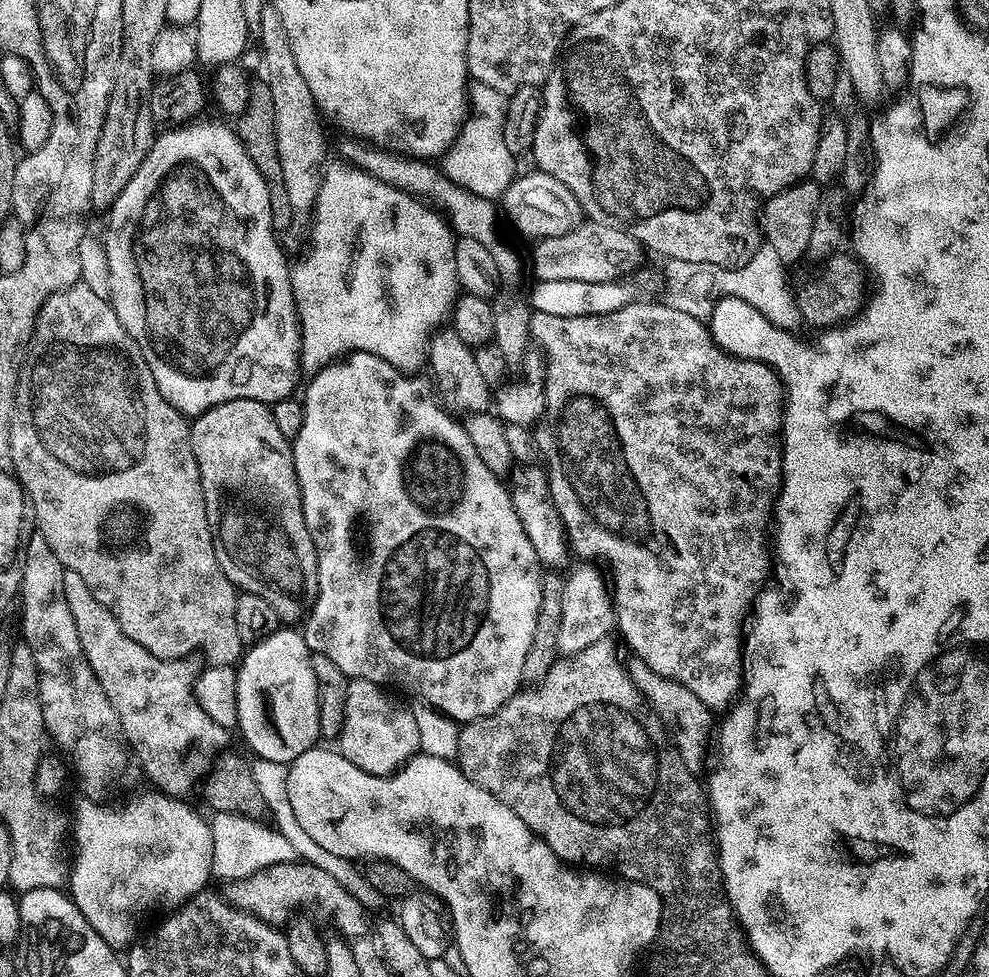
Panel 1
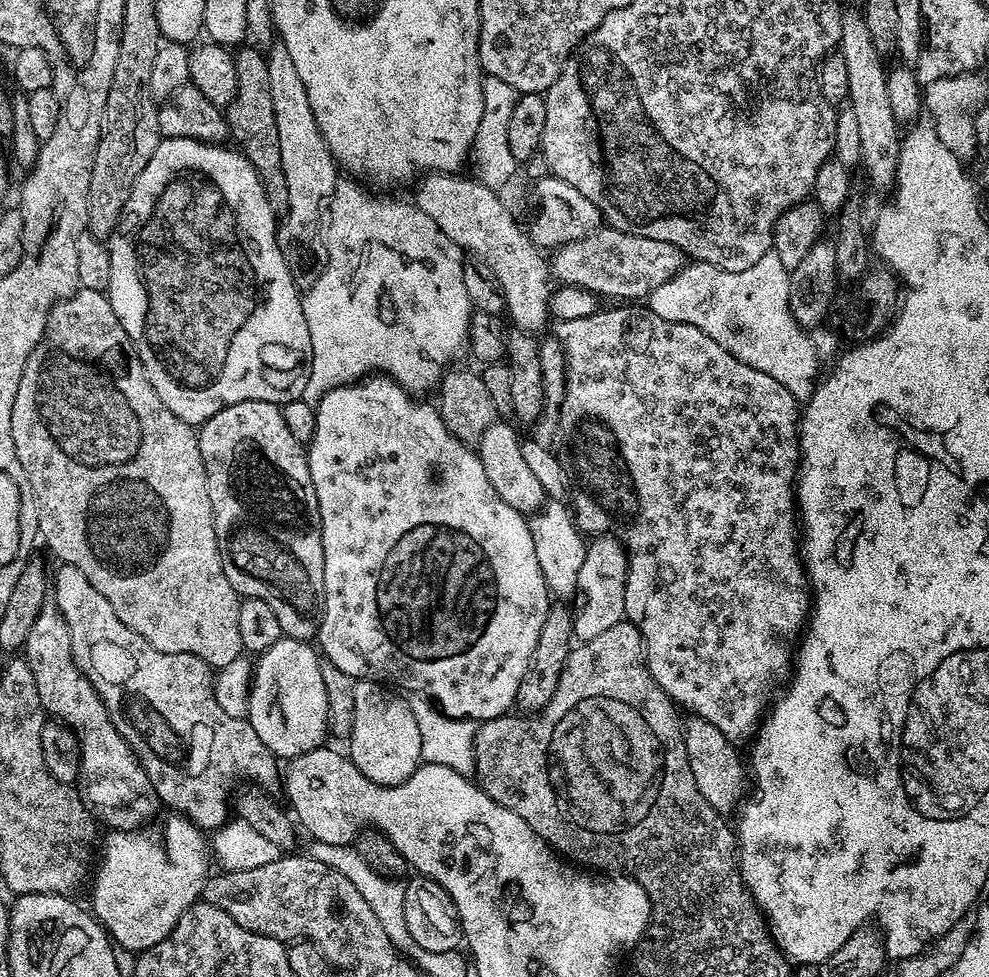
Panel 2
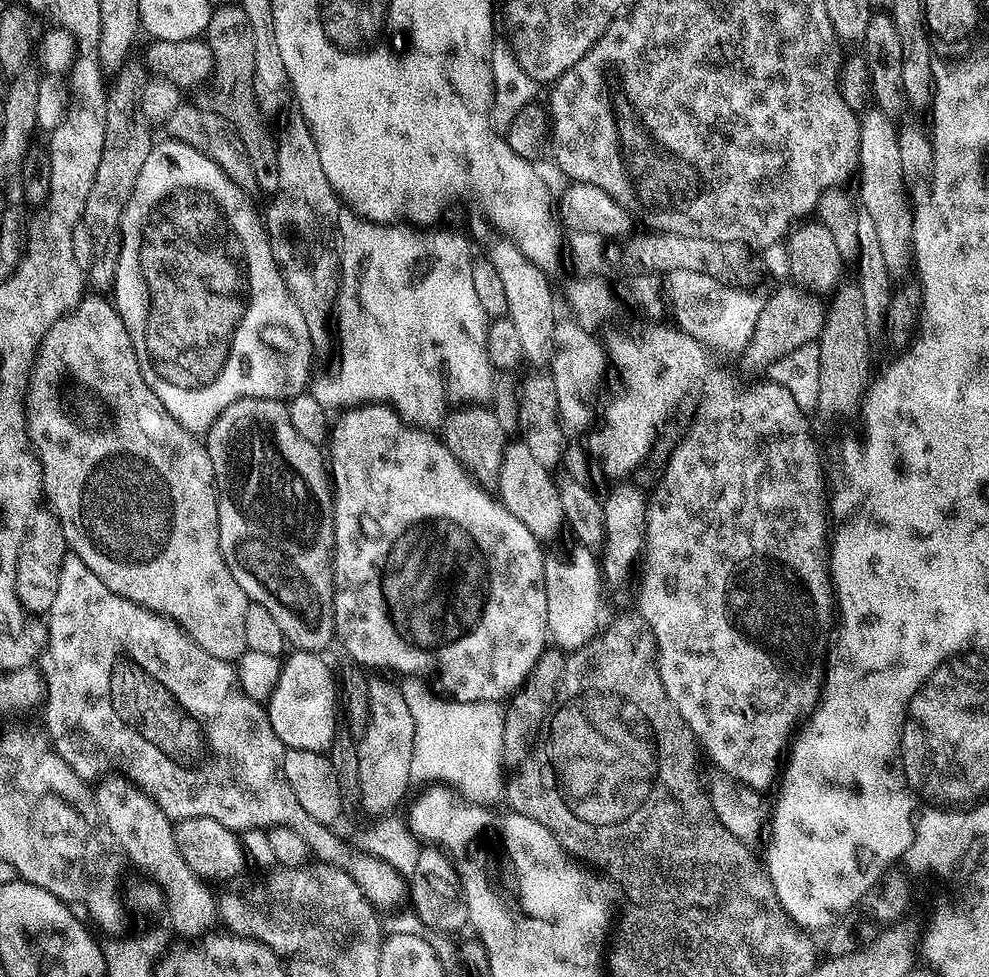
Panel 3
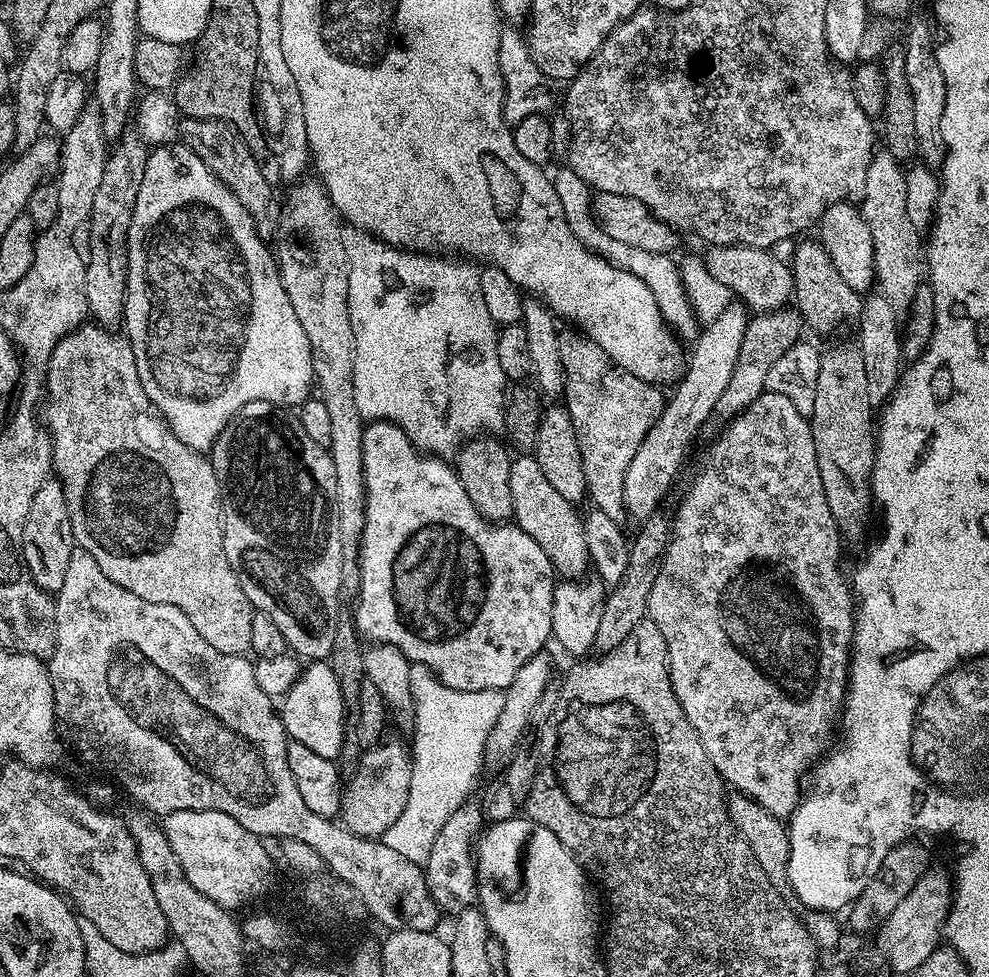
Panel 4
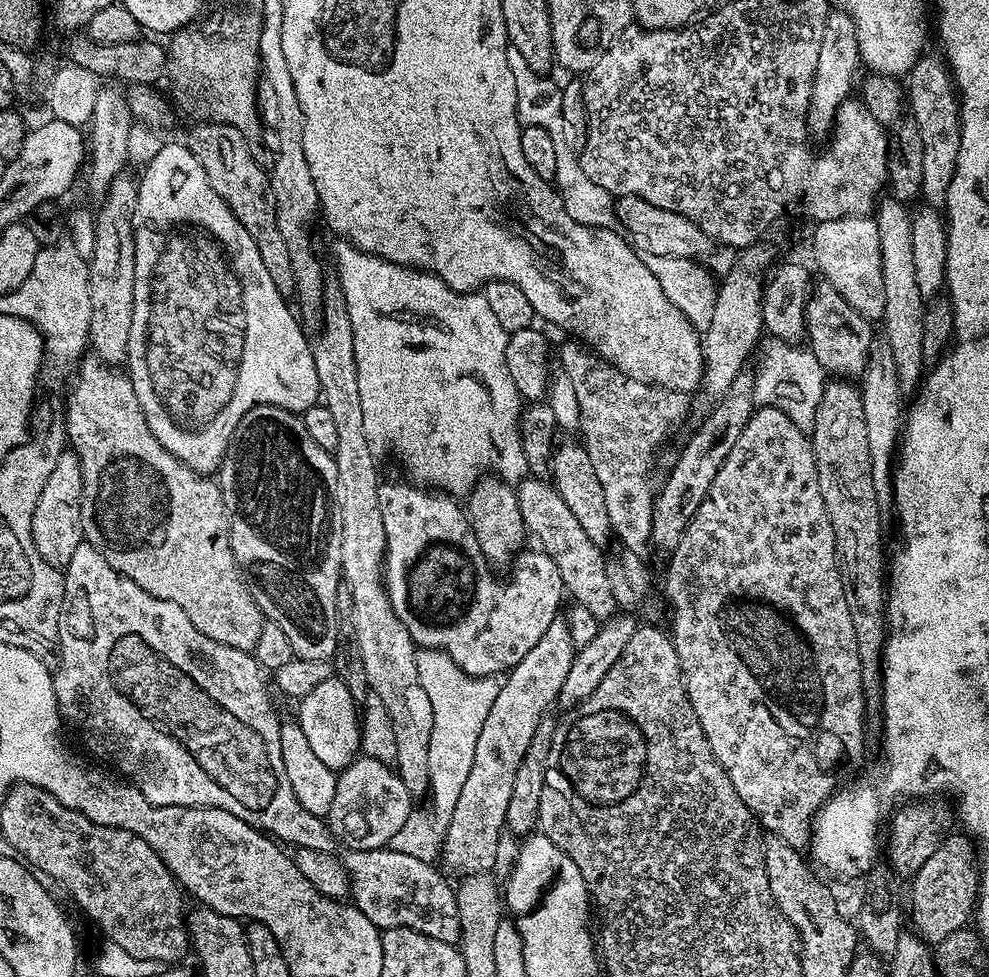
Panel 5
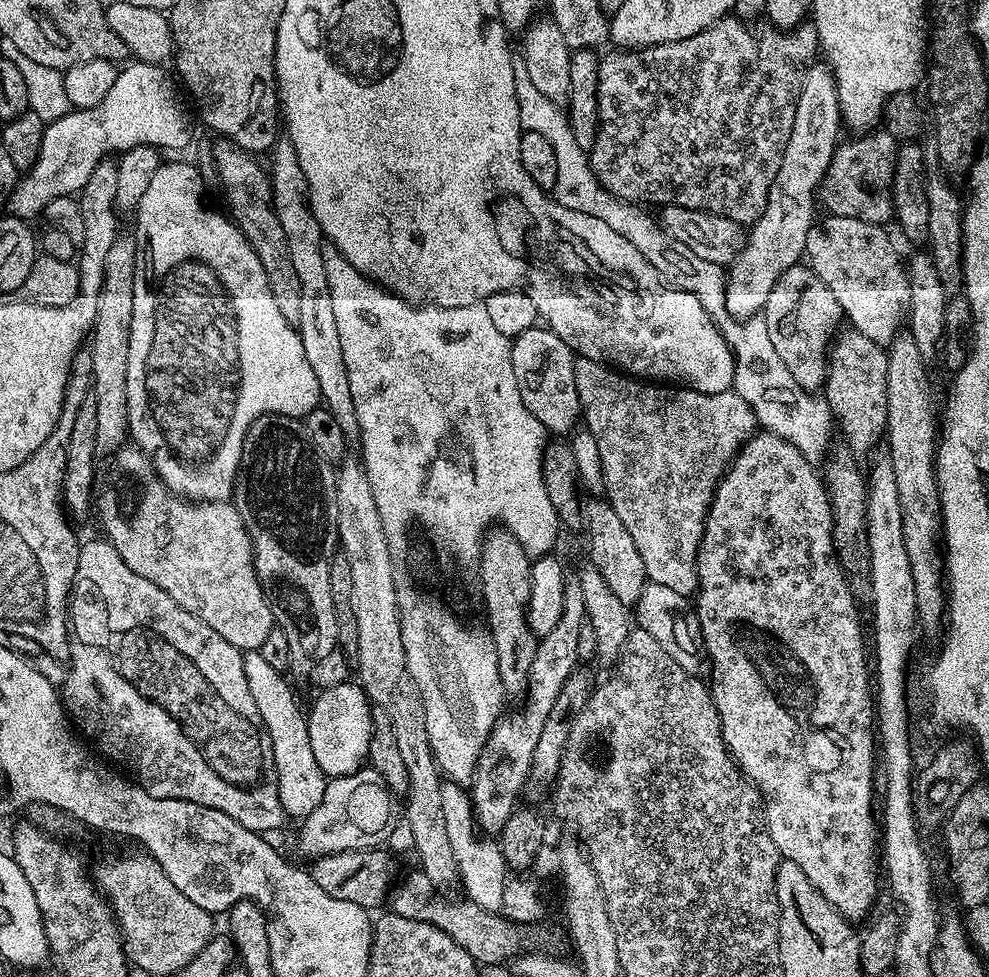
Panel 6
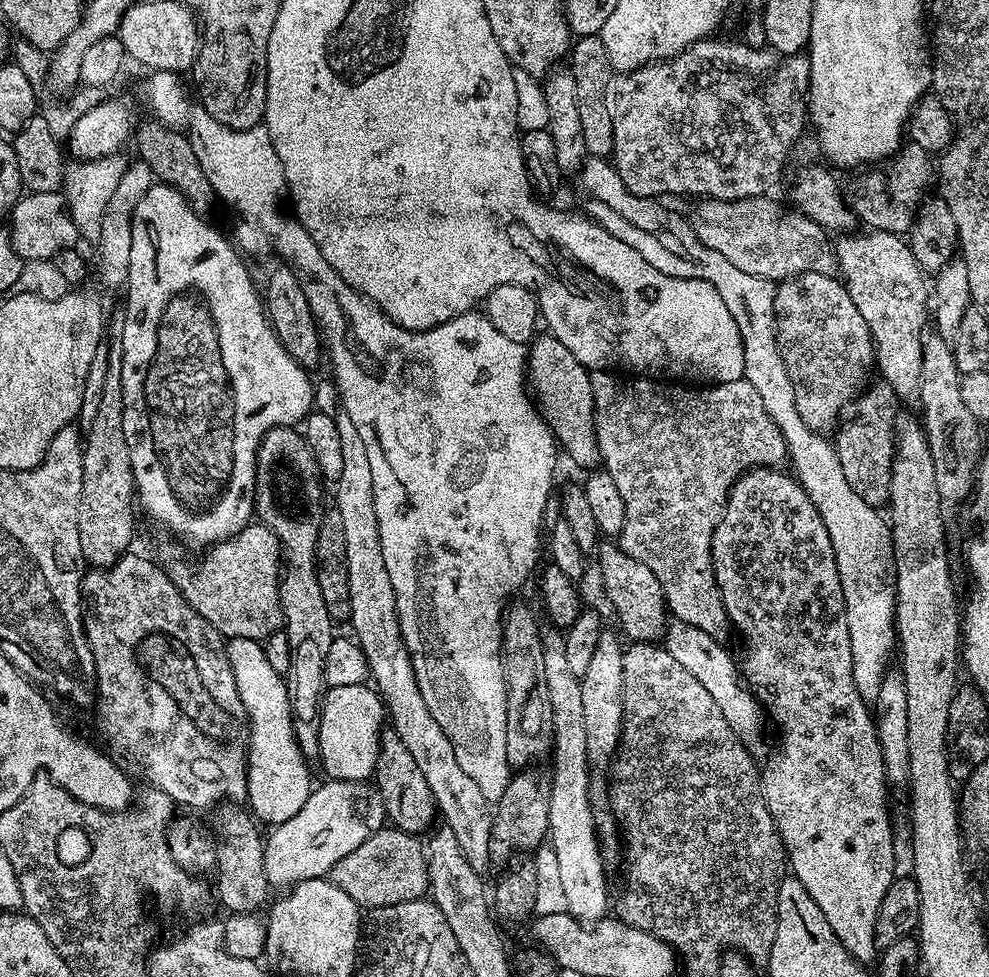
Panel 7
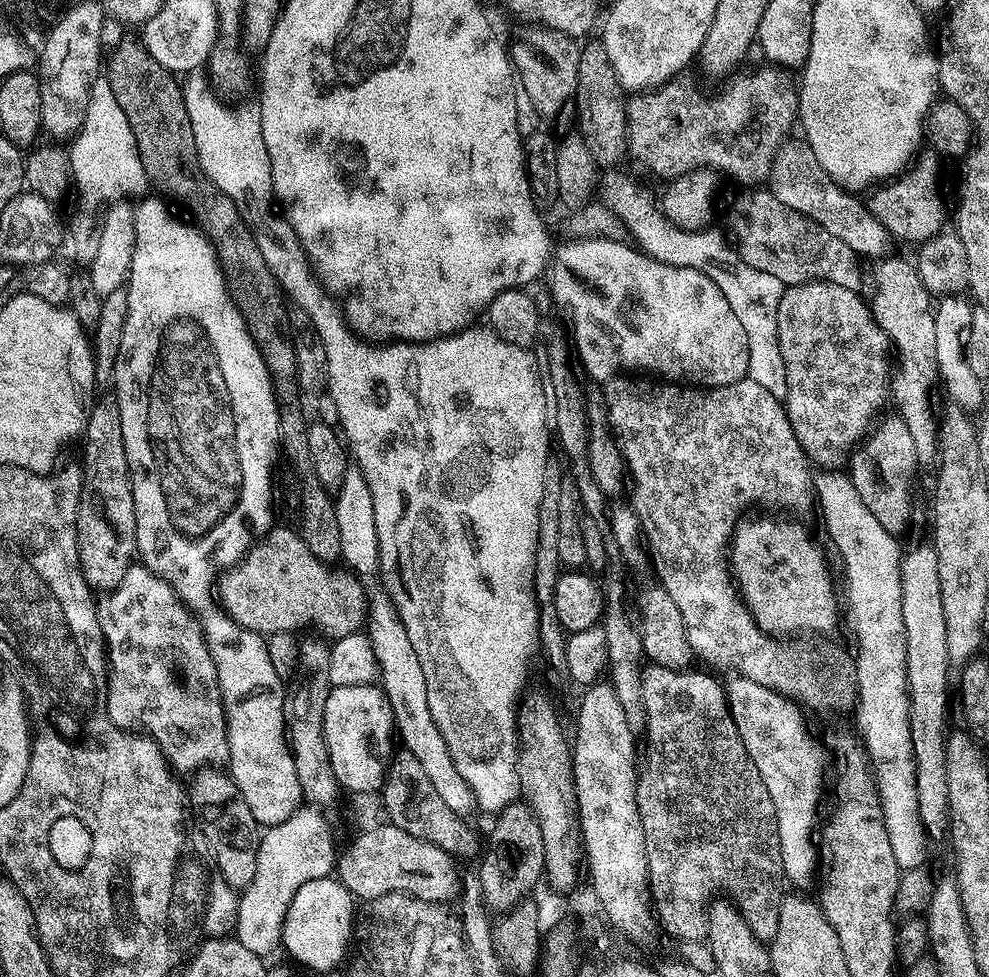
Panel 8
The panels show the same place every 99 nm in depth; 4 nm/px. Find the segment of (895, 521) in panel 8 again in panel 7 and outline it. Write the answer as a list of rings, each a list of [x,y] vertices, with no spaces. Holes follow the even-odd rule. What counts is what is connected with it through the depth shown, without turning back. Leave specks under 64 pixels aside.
[[[883,378],[873,379],[852,401],[846,418],[841,419],[834,432],[839,465],[850,482],[850,488],[870,505],[883,505],[888,498],[892,457],[896,454],[896,418],[899,406],[902,404],[895,390]]]

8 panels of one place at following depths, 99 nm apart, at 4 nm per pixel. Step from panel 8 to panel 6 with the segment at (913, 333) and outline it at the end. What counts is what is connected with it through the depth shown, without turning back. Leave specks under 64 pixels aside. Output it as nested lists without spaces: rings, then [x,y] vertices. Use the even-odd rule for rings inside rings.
[[[831,214],[825,215],[825,217],[825,220],[817,219],[813,223],[810,234],[806,234],[804,251],[807,267],[815,270],[818,278],[822,278],[822,282],[826,282],[826,286],[830,286],[830,294],[834,294],[834,298],[838,298],[838,306],[843,319],[847,323],[849,320],[852,323],[849,325],[855,331],[866,334],[866,338],[870,338],[870,342],[888,346],[892,343],[892,339],[901,335],[908,318],[910,282],[905,261],[902,256],[900,260],[891,238],[884,233],[885,229],[881,225],[862,222],[858,218],[842,218]]]

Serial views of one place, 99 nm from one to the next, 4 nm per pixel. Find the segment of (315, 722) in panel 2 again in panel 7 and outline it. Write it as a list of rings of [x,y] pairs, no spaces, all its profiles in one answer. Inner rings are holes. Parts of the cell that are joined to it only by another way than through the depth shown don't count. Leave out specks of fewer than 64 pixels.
[[[367,683],[328,688],[320,705],[320,758],[324,776],[334,780],[367,781],[375,773],[386,707],[380,693]]]

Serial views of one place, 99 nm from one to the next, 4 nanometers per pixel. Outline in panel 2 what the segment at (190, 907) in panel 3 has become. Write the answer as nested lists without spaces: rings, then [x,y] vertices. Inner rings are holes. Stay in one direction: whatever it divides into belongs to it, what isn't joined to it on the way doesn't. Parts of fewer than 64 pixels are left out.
[[[46,606],[38,614],[38,618],[34,618],[34,627],[30,629],[30,634],[24,643],[22,658],[34,674],[34,682],[38,686],[38,698],[45,713],[64,727],[70,728],[76,735],[80,746],[80,774],[74,787],[84,799],[84,805],[91,810],[101,825],[109,824],[107,827],[117,832],[135,832],[148,826],[146,824],[155,818],[156,811],[161,811],[162,808],[158,794],[134,750],[126,742],[126,738],[118,734],[98,690],[94,690],[94,686],[85,678],[84,671],[74,662],[70,630],[55,606]]]

